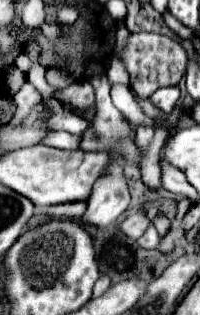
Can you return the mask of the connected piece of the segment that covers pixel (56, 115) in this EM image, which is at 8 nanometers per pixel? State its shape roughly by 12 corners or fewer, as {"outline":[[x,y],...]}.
{"outline":[[55,98],[43,100],[51,110],[51,130],[81,134],[89,120],[65,108]]}

